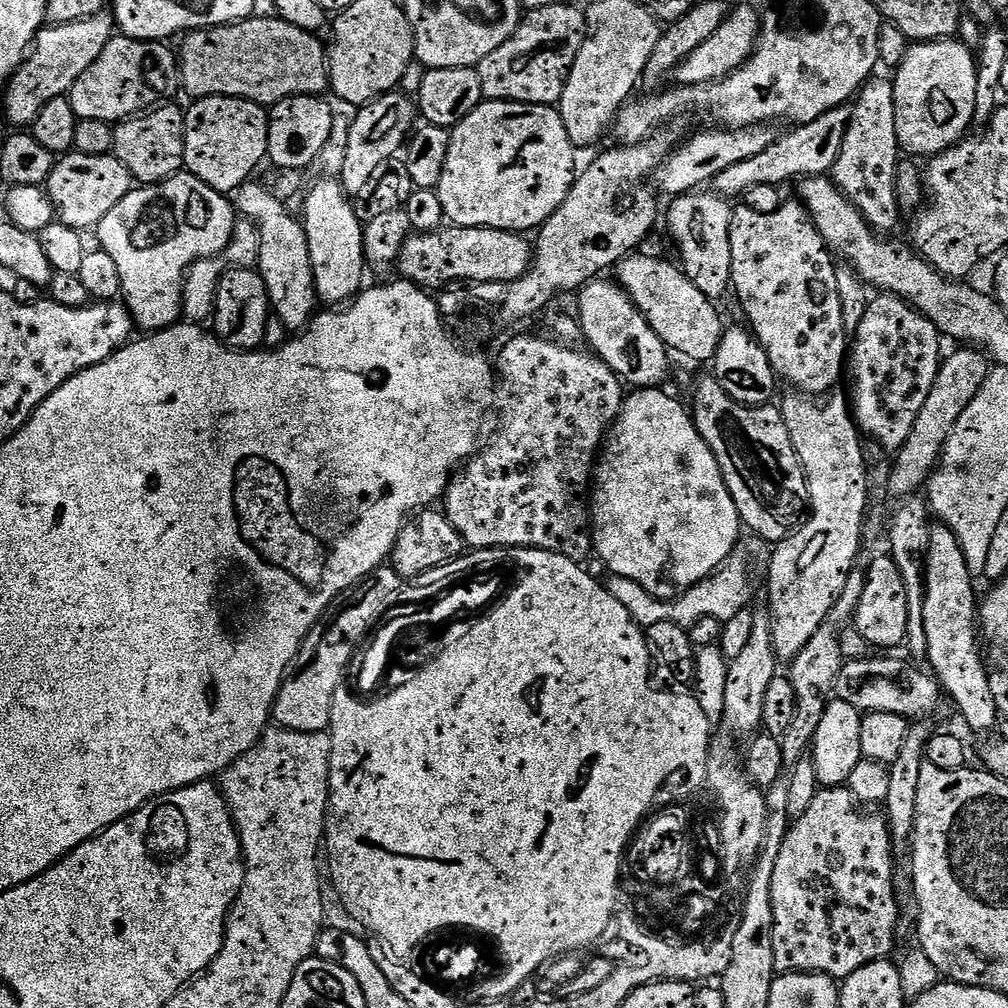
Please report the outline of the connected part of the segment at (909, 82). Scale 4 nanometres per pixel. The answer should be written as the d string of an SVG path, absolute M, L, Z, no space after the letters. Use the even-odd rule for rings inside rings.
M953 38L913 43L900 67L895 69L892 89L896 99L896 133L901 153L908 155L909 152L912 156L924 156L923 158L934 157L959 144L973 127L974 98L978 90L976 57L973 49L968 49L958 41L959 39Z

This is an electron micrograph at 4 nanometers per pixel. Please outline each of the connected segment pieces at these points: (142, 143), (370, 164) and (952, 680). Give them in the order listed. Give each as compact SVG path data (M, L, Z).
M172 103L157 106L115 125L111 155L116 156L122 166L126 166L137 185L163 184L184 168L185 109Z
M393 90L387 96L380 96L369 104L363 105L356 117L351 117L348 125L348 145L346 162L338 177L340 184L349 197L355 196L366 186L377 166L393 159L405 147L406 141L418 120L418 108L413 97L405 96L399 90Z
M941 524L933 525L929 529L928 538L928 552L925 556L925 574L924 574L924 586L925 586L925 598L924 598L924 629L926 631L927 640L927 663L931 664L931 671L938 681L940 681L941 689L950 697L956 704L963 720L967 726L976 732L988 732L993 731L996 728L996 711L994 710L994 690L990 690L990 672L989 669L984 669L984 660L980 657L980 650L978 648L978 626L976 619L978 616L978 598L976 600L974 596L974 588L972 586L972 580L974 580L973 573L970 572L966 566L965 555L962 554L961 544L957 540L957 536L946 526Z

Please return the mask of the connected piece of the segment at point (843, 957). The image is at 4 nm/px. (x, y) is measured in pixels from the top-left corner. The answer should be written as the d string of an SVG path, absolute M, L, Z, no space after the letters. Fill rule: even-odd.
M847 787L821 788L820 792L806 806L806 812L795 817L792 827L788 829L786 840L782 842L782 850L778 853L778 860L774 862L774 880L770 882L770 898L774 906L774 966L777 973L785 972L821 972L831 976L833 980L842 982L854 970L866 966L875 960L885 959L889 955L892 943L896 940L896 930L901 923L900 903L896 894L896 864L892 861L894 845L888 830L888 822L883 815L863 816L859 812L858 801L853 798Z

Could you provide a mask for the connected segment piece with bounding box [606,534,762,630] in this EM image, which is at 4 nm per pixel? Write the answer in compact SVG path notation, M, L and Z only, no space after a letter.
M755 534L741 535L731 556L724 559L723 564L708 577L706 583L695 584L684 595L677 596L675 600L662 601L657 596L652 596L642 586L638 586L638 582L634 582L634 578L609 575L606 587L625 610L630 610L630 618L634 618L634 622L645 630L654 626L654 622L662 622L663 620L681 624L686 629L691 629L692 624L706 619L707 616L717 622L723 622L734 618L734 614L749 607L750 601L748 599L752 596L751 560L759 558L760 547L762 547L762 541L759 536Z

